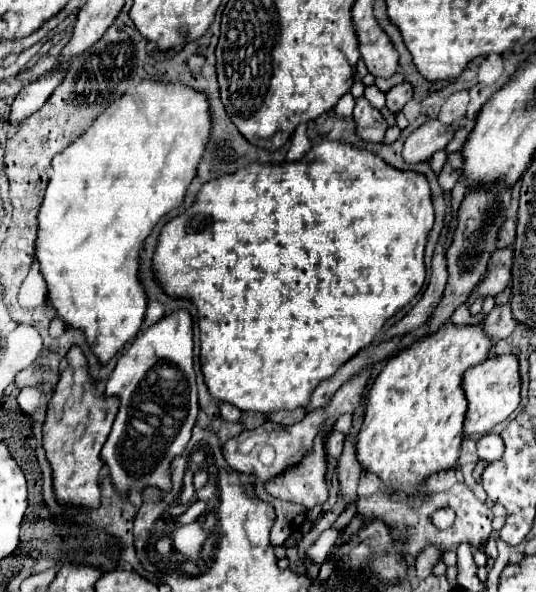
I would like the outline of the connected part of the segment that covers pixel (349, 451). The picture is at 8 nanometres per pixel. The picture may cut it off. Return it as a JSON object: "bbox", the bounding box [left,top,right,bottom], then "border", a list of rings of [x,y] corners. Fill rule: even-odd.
{"bbox":[339,437,363,505],"border":[[[347,437],[343,455],[339,457],[339,483],[341,483],[341,491],[343,491],[347,505],[357,499],[355,491],[357,491],[357,481],[359,481],[361,473],[363,471],[361,471],[361,463],[357,459],[355,441],[351,437]]]}

